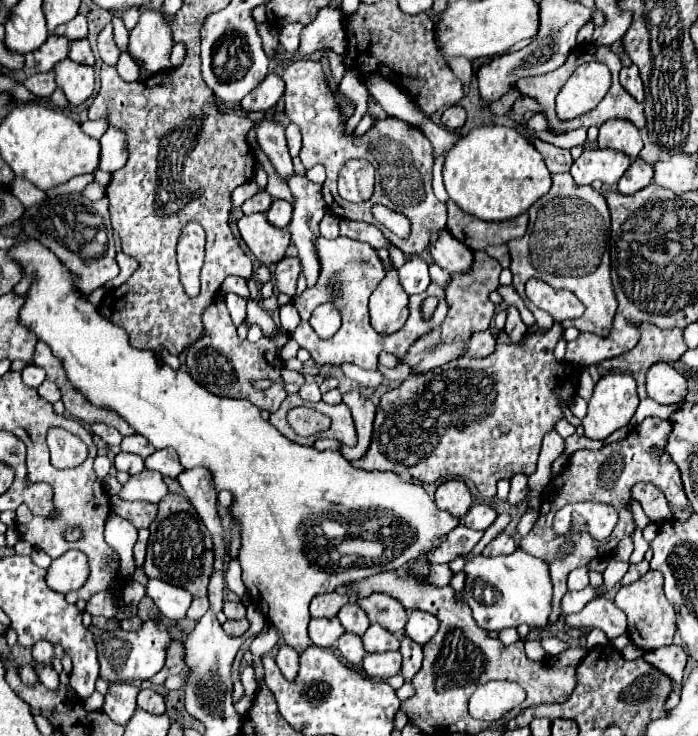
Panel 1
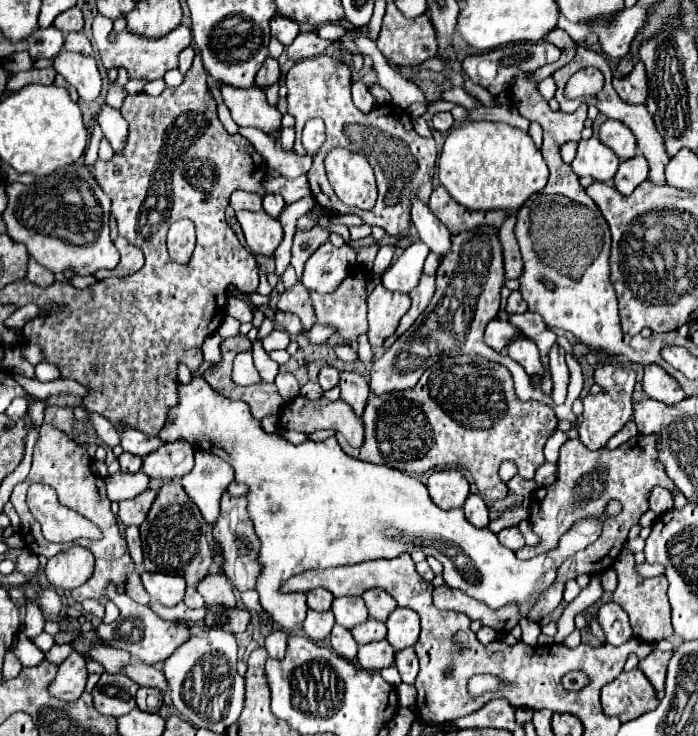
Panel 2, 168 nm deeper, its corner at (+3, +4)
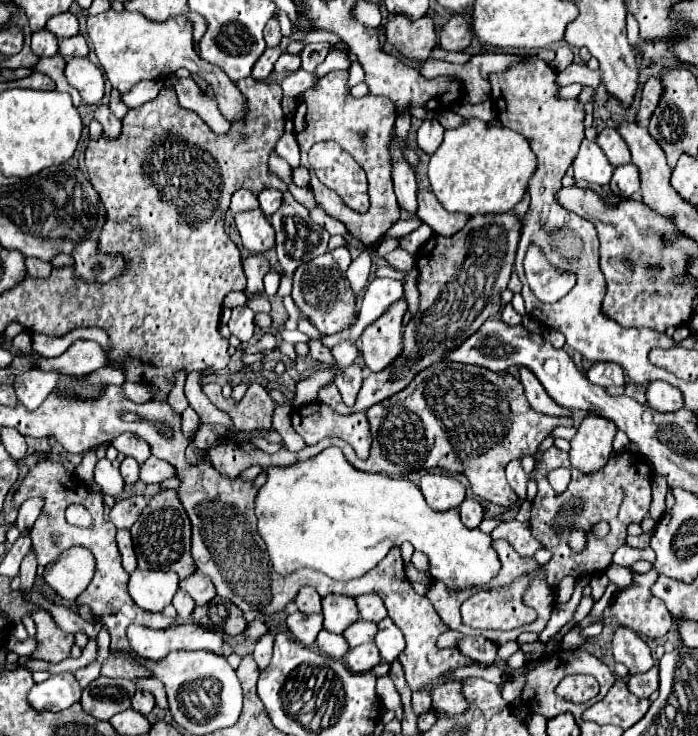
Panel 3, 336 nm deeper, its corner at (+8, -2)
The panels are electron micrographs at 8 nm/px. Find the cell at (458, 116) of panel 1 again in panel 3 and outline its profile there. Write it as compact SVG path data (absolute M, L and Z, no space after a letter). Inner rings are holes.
M423 120L421 128L417 130L417 144L427 154L433 154L441 146L443 134L445 134L445 128L437 120Z

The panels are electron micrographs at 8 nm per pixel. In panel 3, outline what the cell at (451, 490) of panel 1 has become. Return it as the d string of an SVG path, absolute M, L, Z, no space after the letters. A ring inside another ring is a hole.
M425 474L419 482L425 502L439 512L457 508L465 500L465 488L459 480L443 474Z

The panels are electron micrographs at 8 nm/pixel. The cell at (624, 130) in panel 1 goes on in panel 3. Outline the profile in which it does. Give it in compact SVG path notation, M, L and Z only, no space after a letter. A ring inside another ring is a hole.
M615 128L601 130L597 136L597 144L601 146L601 150L605 152L605 156L613 166L623 166L631 162L631 152Z

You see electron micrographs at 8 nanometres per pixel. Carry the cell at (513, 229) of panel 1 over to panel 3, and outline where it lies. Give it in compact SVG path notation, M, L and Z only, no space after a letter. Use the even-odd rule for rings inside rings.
M419 190L417 202L419 202L417 216L421 218L421 222L429 224L433 228L433 232L441 234L441 236L451 236L451 234L459 232L471 218L467 214L451 214L451 212L443 210L443 206L439 206L439 200L435 198L435 194L431 194L429 190Z

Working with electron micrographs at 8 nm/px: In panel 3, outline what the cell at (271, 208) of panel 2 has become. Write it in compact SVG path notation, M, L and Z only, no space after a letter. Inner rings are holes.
M263 190L257 198L259 198L261 210L263 210L265 216L271 216L281 206L281 200L283 200L279 190Z

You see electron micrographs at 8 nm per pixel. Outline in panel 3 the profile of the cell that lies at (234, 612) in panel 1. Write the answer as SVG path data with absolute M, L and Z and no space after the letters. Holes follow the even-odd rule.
M193 574L191 578L185 578L179 582L179 588L185 590L195 602L197 606L205 606L207 602L211 602L215 598L215 586L213 582L207 578L207 576L199 576L199 574Z

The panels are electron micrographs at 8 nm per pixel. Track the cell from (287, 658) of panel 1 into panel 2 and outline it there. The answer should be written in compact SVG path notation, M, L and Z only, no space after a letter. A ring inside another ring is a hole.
M278 630L278 632L272 632L270 636L266 636L266 642L264 642L264 648L268 650L268 656L270 658L284 658L284 652L286 652L286 640L288 640L288 634L284 630Z

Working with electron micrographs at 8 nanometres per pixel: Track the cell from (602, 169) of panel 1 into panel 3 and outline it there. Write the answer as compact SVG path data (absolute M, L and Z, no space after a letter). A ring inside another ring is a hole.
M589 140L581 142L579 154L573 160L573 168L577 180L585 180L599 186L607 186L615 170L607 160L607 156L603 154L603 150L597 146L597 142L589 142Z

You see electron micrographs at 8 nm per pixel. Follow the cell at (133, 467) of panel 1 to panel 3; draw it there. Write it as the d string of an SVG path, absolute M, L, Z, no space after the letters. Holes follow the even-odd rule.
M125 458L119 466L121 470L121 476L127 484L135 484L139 480L139 464L133 460L133 458Z

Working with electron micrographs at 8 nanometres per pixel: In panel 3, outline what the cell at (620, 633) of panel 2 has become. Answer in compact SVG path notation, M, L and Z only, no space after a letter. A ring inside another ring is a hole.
M617 626L611 640L615 662L623 662L629 668L629 674L647 672L655 660L643 638L639 638L633 630Z

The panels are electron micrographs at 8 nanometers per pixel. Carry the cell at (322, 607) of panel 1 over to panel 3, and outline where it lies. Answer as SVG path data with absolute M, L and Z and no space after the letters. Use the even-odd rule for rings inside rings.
M309 586L299 590L295 604L303 614L319 614L321 612L321 596L315 592L315 588L309 588Z

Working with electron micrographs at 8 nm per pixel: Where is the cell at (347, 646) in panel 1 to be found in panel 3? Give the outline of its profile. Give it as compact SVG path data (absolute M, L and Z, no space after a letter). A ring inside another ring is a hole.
M327 630L319 632L317 646L319 646L321 654L325 654L329 658L335 658L335 660L343 660L347 650L349 650L347 640L341 634L333 634L333 632L327 632Z

